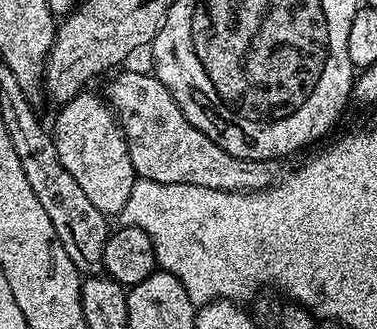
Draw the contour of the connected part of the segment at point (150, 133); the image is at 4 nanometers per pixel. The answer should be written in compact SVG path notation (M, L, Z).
M121 69L112 76L109 83L107 102L114 115L117 116L121 131L125 134L127 149L131 157L131 165L142 179L159 181L160 183L186 183L187 185L203 185L216 191L263 191L272 187L275 182L274 164L267 159L244 159L235 157L224 151L211 137L207 137L195 125L183 117L175 97L159 81L156 74L145 71L125 71Z

